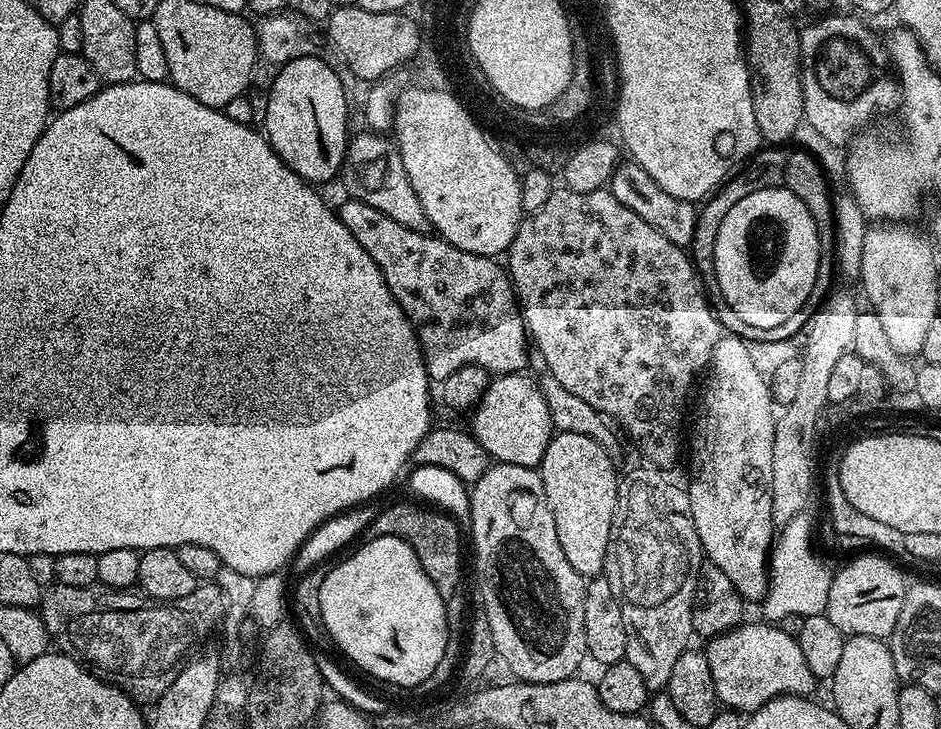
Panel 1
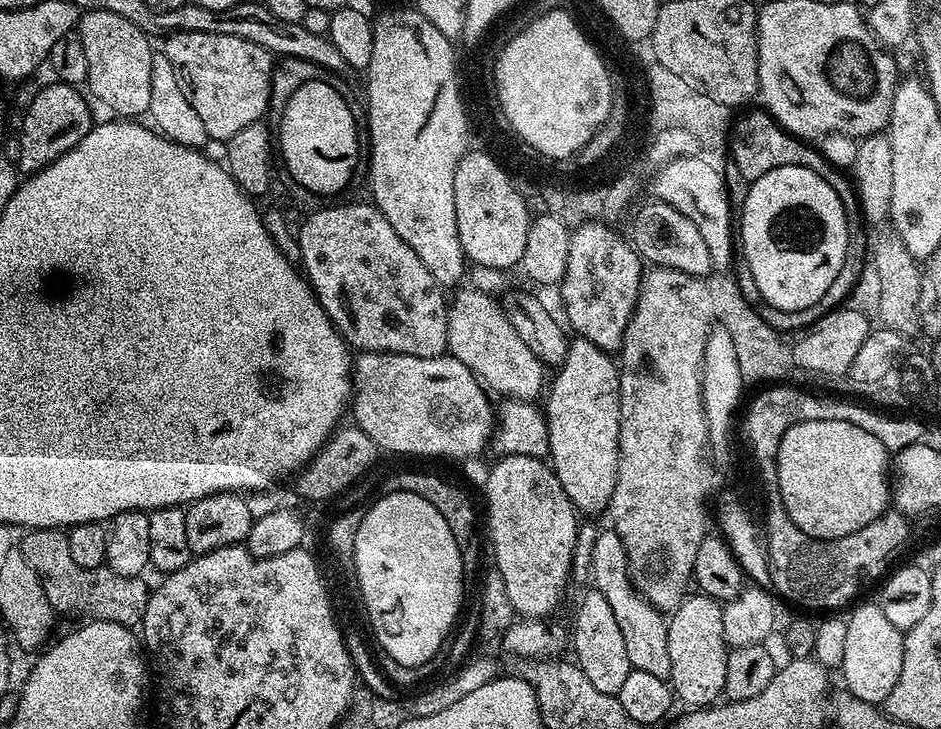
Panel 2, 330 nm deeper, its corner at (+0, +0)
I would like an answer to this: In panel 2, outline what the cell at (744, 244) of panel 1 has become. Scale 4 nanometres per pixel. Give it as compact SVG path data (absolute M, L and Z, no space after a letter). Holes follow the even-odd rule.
M782 166L779 172L762 174L749 184L738 208L743 263L754 276L763 303L778 310L806 310L830 290L830 282L842 270L850 235L849 213L830 182L802 166Z

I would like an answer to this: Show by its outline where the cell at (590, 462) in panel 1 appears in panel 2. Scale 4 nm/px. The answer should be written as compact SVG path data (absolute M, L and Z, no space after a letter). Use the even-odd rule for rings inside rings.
M576 338L569 343L566 358L558 366L557 372L560 373L553 380L551 377L546 392L550 467L577 513L600 512L603 508L605 511L612 503L620 457L620 374L617 361L594 346L594 342Z

